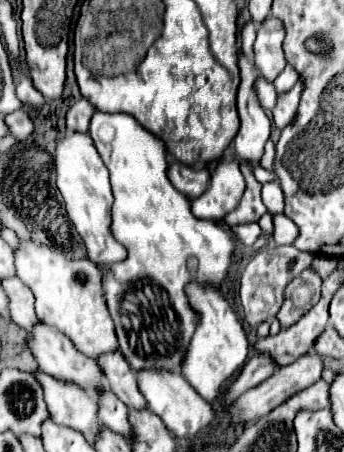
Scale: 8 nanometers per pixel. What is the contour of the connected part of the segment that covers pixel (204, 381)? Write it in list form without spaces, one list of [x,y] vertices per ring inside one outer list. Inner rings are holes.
[[[186,284],[186,296],[190,306],[198,312],[198,324],[194,336],[190,340],[190,348],[182,360],[180,372],[190,382],[190,386],[204,396],[206,400],[214,400],[222,394],[222,386],[236,374],[236,370],[248,358],[248,340],[242,324],[238,322],[234,310],[220,296],[220,290],[212,284]]]

